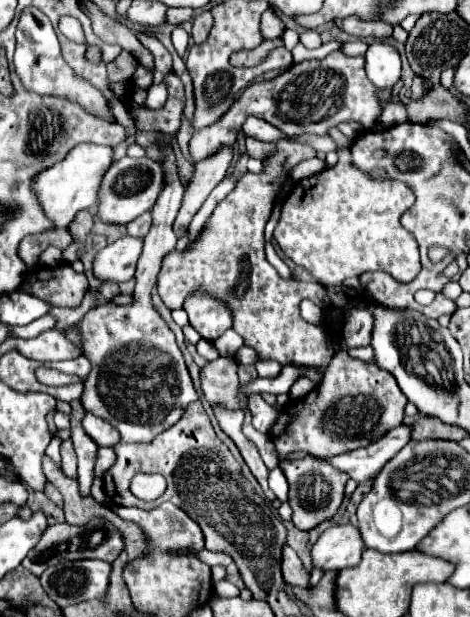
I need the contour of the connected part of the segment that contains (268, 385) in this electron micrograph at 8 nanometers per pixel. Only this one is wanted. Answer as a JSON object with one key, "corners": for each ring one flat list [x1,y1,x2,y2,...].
{"corners":[[286,365,276,379,256,379,248,387,238,387,238,389,244,391,244,393,248,393,248,391,266,391,266,393,272,393,272,395,286,395,290,391,292,383,298,379,298,375,300,375,298,369]]}

